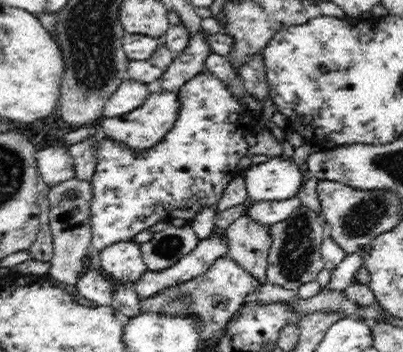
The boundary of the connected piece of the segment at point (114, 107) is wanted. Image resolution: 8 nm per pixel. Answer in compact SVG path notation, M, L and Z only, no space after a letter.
M129 79L110 96L103 109L103 118L115 118L140 109L149 99L150 93L146 84Z

